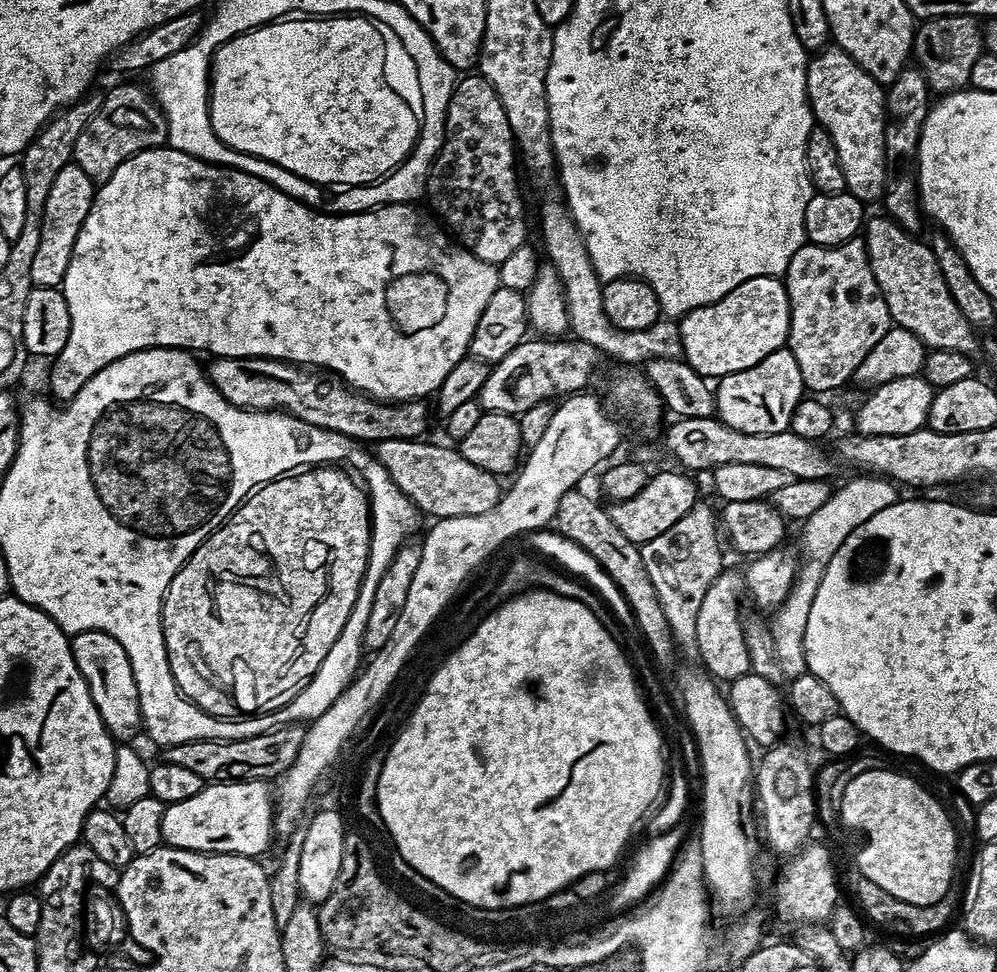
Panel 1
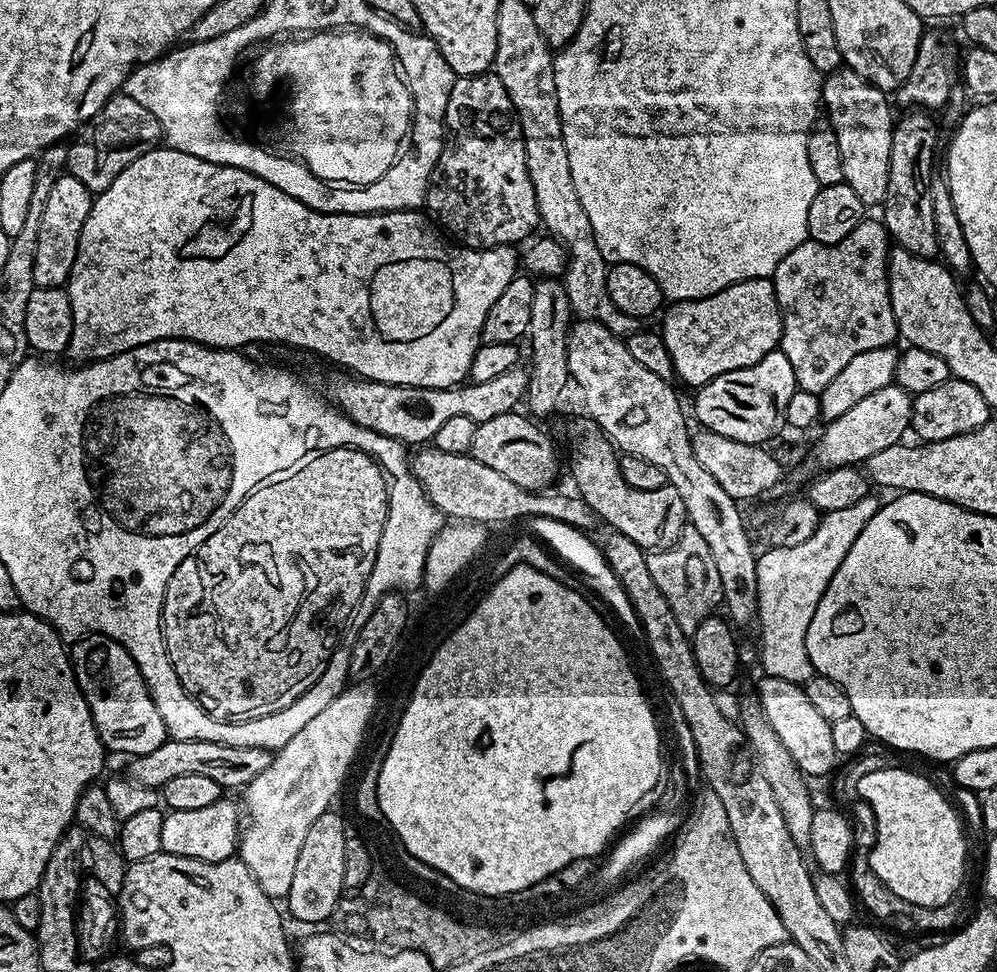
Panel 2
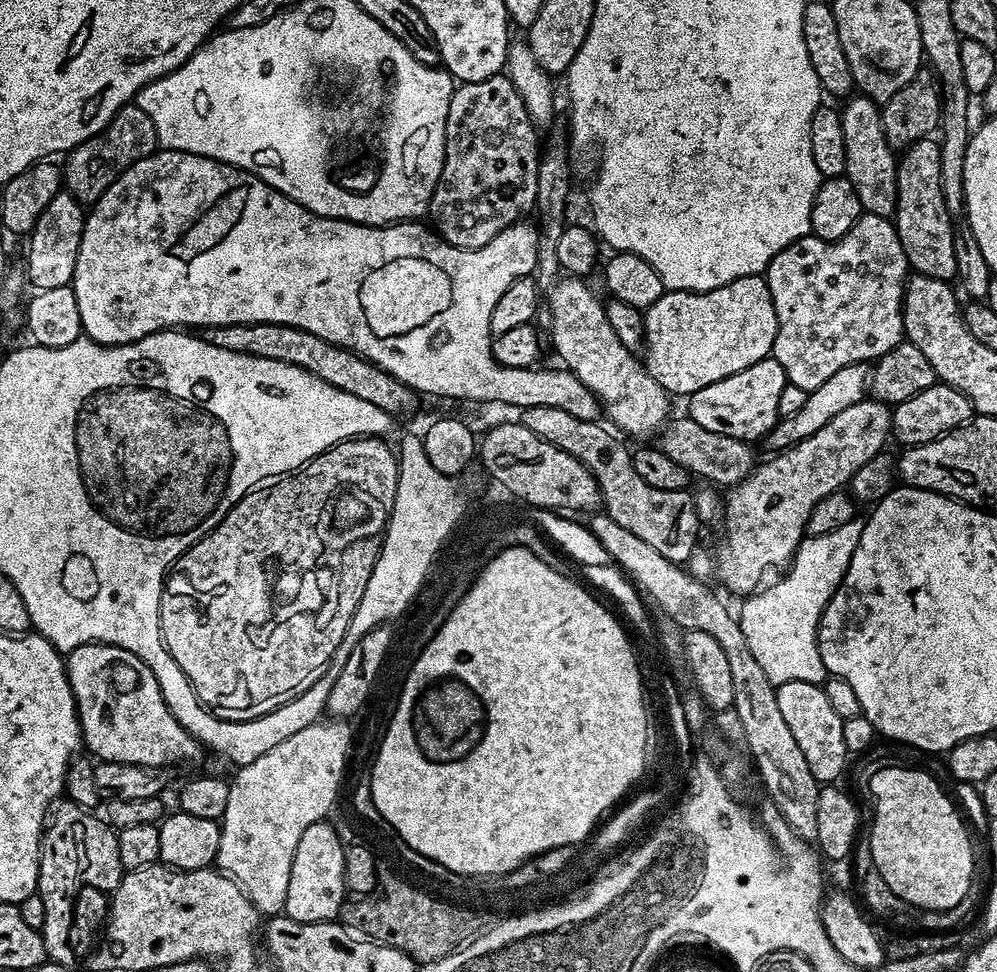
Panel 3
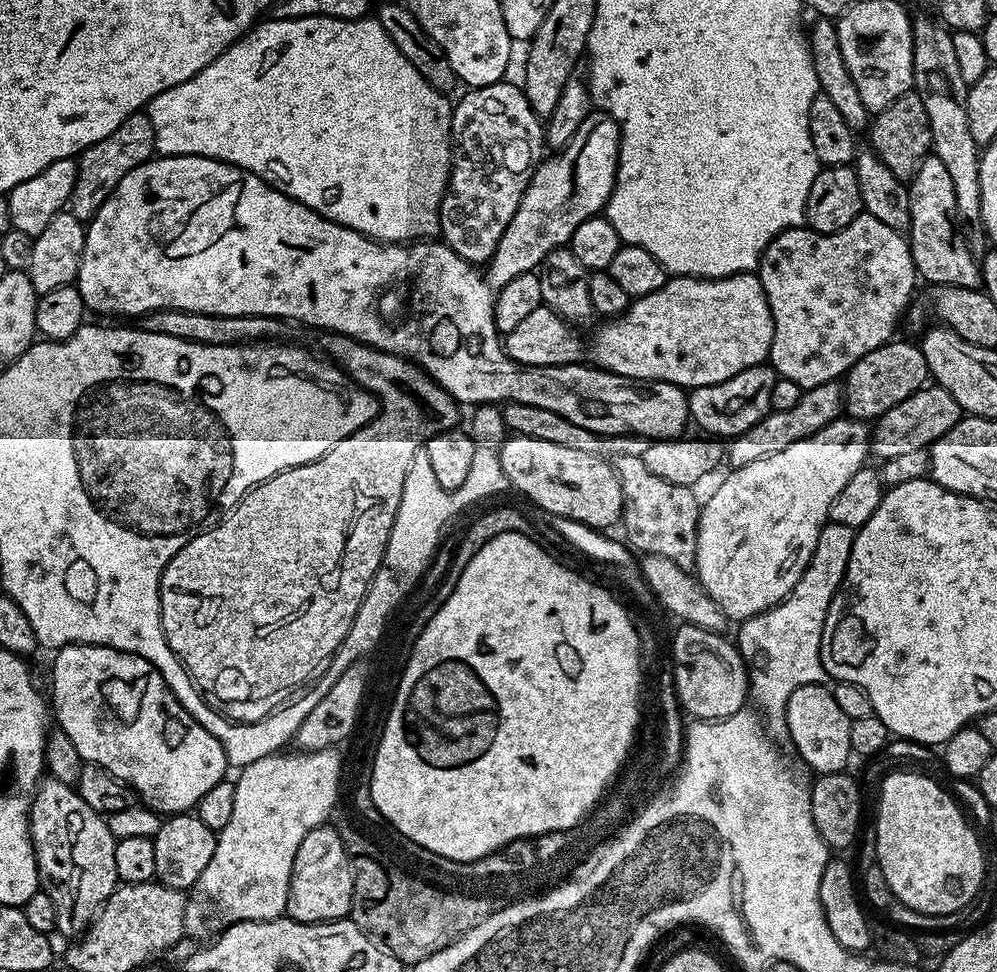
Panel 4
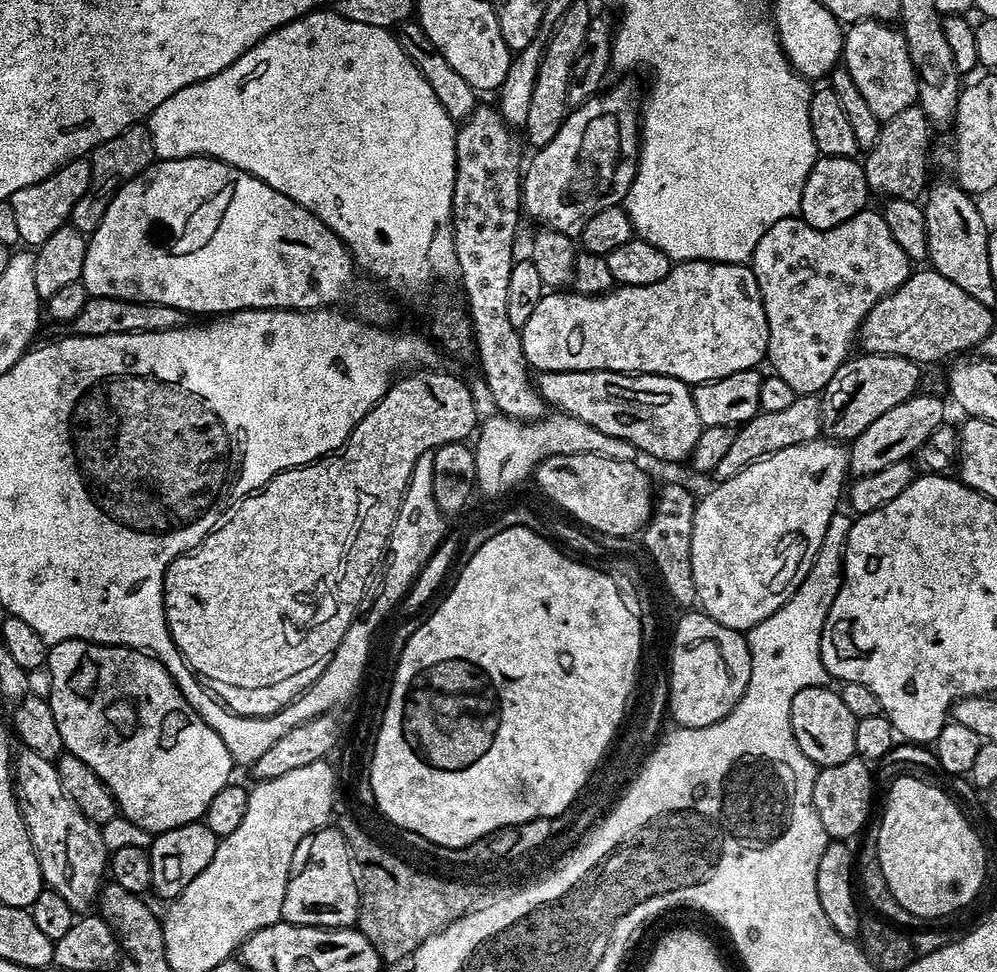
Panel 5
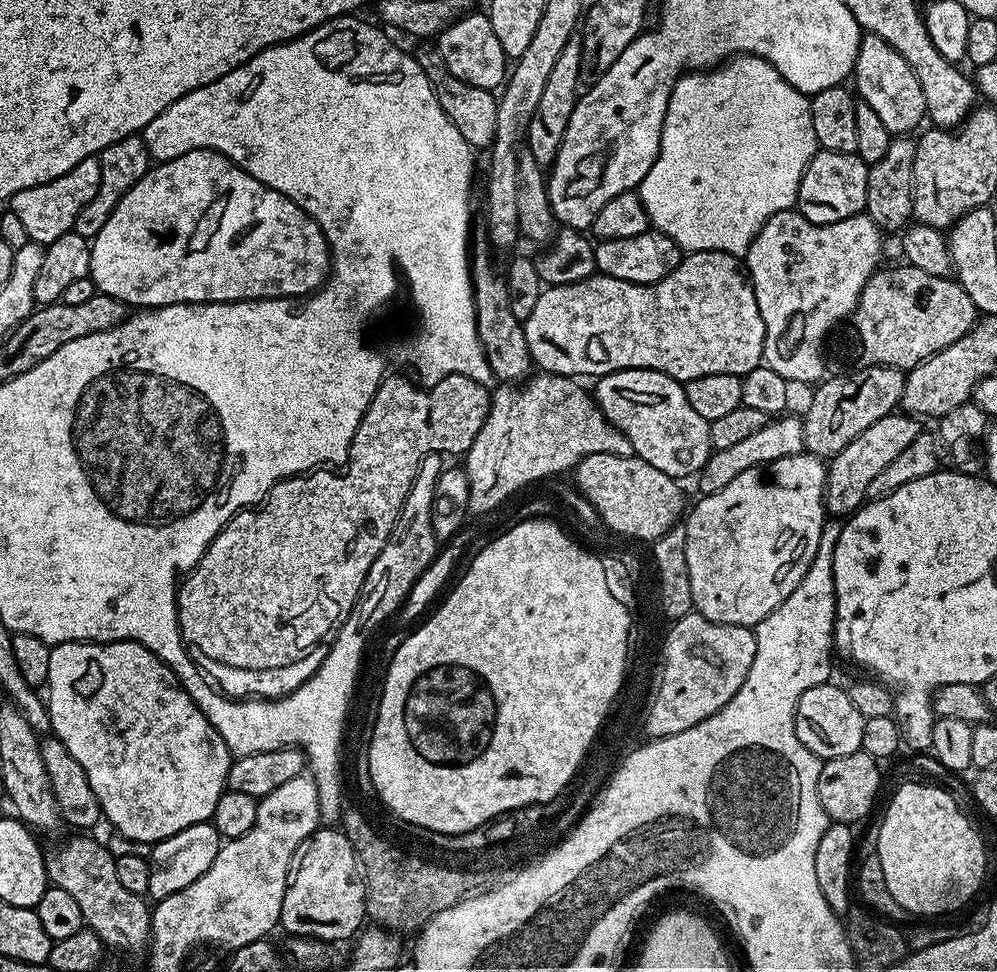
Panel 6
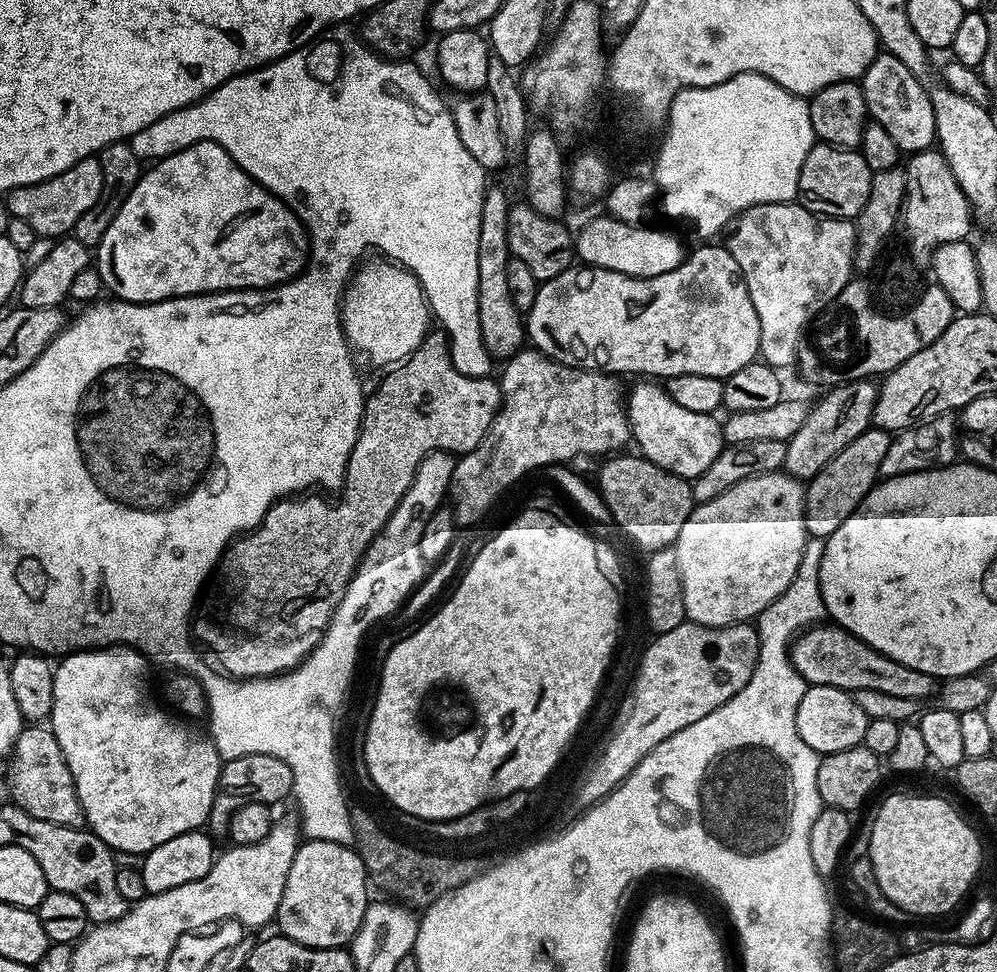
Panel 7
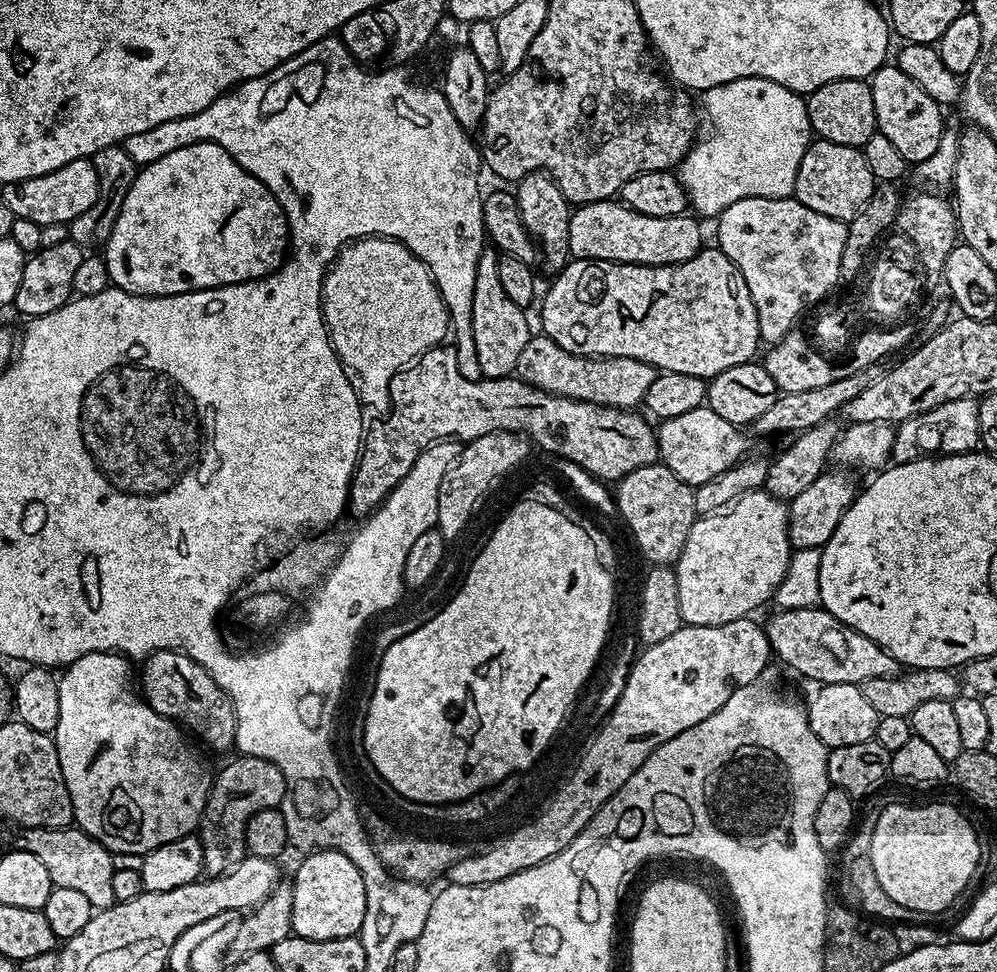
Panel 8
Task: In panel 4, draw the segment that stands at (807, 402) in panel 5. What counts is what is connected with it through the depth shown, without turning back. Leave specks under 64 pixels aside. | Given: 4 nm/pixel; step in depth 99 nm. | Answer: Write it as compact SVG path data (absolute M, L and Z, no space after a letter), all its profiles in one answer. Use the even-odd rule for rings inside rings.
M831 380L822 386L814 386L801 391L798 403L791 410L769 412L750 430L731 437L726 444L726 464L729 469L750 466L750 462L758 462L758 458L766 458L770 454L778 454L778 450L786 450L786 446L794 446L794 442L802 442L802 438L810 438L810 434L818 434L830 422L834 422L842 412L842 388L837 381Z

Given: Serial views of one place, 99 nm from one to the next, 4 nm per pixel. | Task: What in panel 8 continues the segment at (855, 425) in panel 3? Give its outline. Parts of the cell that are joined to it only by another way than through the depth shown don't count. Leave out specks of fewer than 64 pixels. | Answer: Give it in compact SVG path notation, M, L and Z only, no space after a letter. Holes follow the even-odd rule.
M747 492L727 510L716 510L713 516L701 515L686 538L686 546L674 567L678 578L678 606L685 625L722 626L753 615L755 608L771 601L786 574L790 545L788 543L788 504L768 492Z

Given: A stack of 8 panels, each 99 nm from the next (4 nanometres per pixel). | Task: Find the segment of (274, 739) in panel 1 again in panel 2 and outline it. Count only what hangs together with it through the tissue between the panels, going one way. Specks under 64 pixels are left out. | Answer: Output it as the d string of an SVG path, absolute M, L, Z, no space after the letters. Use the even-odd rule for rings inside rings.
M164 740L158 750L150 750L150 754L133 756L127 761L128 771L126 776L135 784L152 789L162 789L170 778L178 778L182 774L199 774L218 782L222 790L236 788L242 790L266 766L270 766L273 753L261 748L250 748L248 746L226 746L218 742L202 742L201 740Z

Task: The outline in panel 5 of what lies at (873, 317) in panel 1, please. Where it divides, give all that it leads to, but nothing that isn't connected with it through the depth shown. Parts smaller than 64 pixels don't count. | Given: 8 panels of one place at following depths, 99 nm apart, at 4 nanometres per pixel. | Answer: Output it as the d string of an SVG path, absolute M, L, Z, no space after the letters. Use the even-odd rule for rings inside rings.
M871 210L854 214L854 218L833 228L815 228L806 223L799 215L782 218L782 222L774 222L774 226L770 226L770 230L766 230L766 234L762 234L762 238L758 238L758 246L754 246L750 267L760 287L762 302L766 310L766 322L768 323L767 363L772 363L771 371L784 379L798 394L820 394L823 392L834 372L849 358L852 344L854 348L854 337L859 333L872 307L883 296L889 296L894 289L902 286L902 282L906 282L906 278L914 271L913 261L908 259L906 250L902 250L902 246L898 246L898 242L894 242L894 234L890 234L890 226L886 226L883 215L879 211L871 212Z

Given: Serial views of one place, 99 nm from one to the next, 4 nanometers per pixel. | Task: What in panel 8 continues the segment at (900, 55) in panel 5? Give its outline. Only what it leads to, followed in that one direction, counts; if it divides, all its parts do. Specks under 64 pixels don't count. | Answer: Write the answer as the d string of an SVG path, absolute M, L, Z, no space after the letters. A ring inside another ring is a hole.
M892 62L879 68L870 78L870 83L878 131L890 138L890 142L894 142L894 147L908 161L928 160L938 150L946 131L944 120L940 117L941 105L936 104L934 98L930 98L930 94L926 94L926 90L922 90L922 86L914 82L914 78L906 78L906 74L902 74L902 70Z

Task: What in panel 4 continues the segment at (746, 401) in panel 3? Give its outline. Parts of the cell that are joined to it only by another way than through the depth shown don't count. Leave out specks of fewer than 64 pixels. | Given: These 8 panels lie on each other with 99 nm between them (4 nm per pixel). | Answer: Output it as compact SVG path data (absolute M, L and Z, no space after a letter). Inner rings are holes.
M767 363L755 364L734 374L734 378L726 378L726 382L691 389L687 393L691 423L697 424L704 431L701 433L711 434L716 438L731 438L750 430L754 422L758 422L772 411L770 390L774 390L777 378L775 368Z

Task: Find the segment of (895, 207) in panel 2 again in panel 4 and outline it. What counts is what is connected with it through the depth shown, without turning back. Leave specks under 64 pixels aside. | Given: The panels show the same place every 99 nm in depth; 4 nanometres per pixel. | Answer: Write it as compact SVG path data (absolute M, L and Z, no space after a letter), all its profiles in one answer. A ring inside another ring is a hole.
M933 154L920 164L920 169L912 175L908 184L908 197L910 198L910 222L906 239L912 249L912 260L916 264L916 271L921 281L929 280L929 285L949 284L959 288L980 288L980 265L977 257L972 256L967 246L967 240L960 232L956 221L954 185L950 180L949 171L942 166L940 158Z

